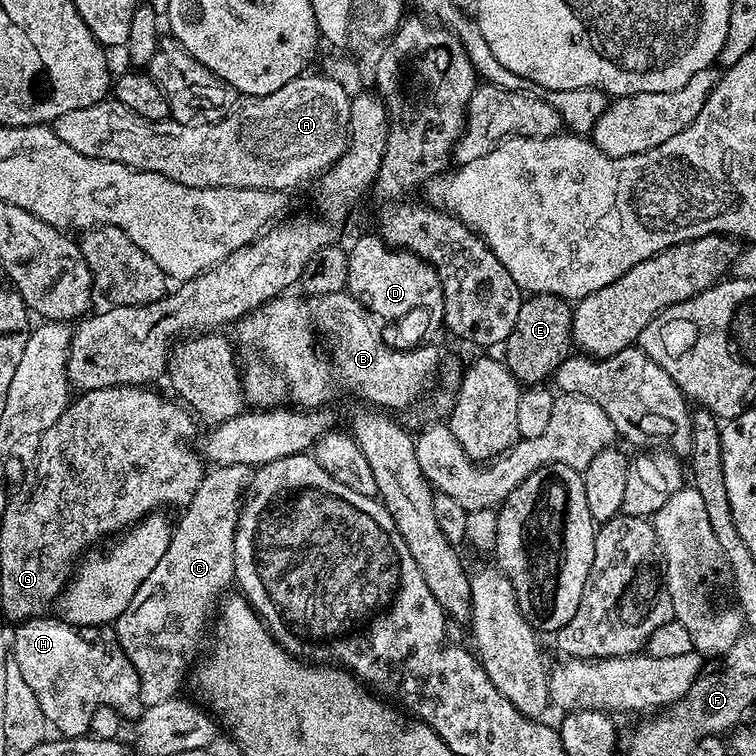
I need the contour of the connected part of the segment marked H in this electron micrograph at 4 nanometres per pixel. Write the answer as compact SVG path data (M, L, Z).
M33 618L21 621L12 632L10 638L10 654L18 664L22 678L34 690L34 698L38 698L38 706L42 706L42 714L49 725L56 728L61 737L86 736L91 733L94 710L112 708L119 712L125 721L135 722L146 705L140 698L140 679L138 670L126 658L126 650L116 637L116 629L112 626L79 628L77 624L67 624L64 619Z

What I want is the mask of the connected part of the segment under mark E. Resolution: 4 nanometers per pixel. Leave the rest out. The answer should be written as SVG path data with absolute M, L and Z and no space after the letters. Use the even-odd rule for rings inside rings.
M532 294L523 301L517 325L502 345L502 359L514 378L522 386L540 386L551 381L558 366L568 359L573 351L572 343L573 305L561 296Z

